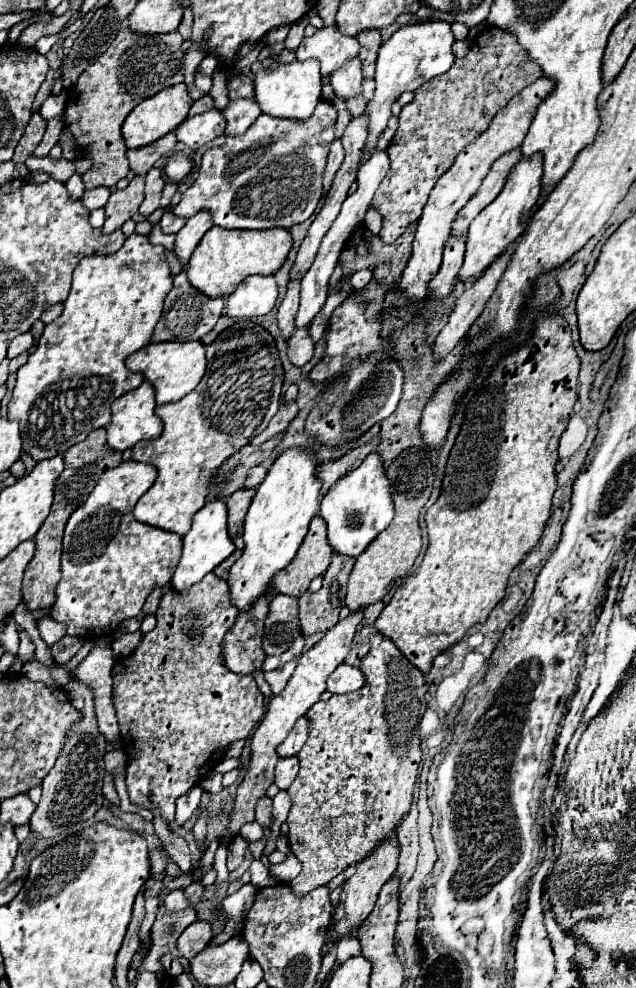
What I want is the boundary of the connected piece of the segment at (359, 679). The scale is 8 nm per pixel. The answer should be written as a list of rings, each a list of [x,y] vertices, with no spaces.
[[[341,663],[327,679],[327,691],[331,693],[351,693],[365,685],[365,677],[357,667]]]

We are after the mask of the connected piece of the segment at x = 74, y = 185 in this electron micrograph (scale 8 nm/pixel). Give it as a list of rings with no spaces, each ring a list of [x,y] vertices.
[[[75,173],[67,183],[67,191],[69,191],[69,195],[71,195],[71,199],[73,201],[79,201],[79,197],[85,193],[85,187],[83,187],[83,181],[81,181],[81,177]]]

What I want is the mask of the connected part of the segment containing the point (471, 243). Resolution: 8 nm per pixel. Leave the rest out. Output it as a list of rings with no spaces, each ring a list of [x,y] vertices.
[[[535,153],[531,157],[521,155],[517,165],[511,167],[511,173],[507,175],[505,187],[501,193],[495,197],[493,203],[489,203],[471,223],[467,231],[467,251],[465,251],[465,261],[459,271],[461,281],[467,281],[471,277],[479,277],[487,265],[501,255],[511,241],[515,241],[523,229],[529,223],[531,211],[537,205],[537,199],[541,195],[541,175],[543,175],[543,157],[541,153]]]

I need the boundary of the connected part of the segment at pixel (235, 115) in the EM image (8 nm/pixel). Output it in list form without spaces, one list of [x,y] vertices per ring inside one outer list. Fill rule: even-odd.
[[[247,99],[247,101],[231,101],[227,105],[227,109],[223,109],[223,115],[227,119],[227,129],[225,135],[227,137],[239,137],[243,135],[249,125],[261,115],[261,109],[257,105],[255,99]]]

